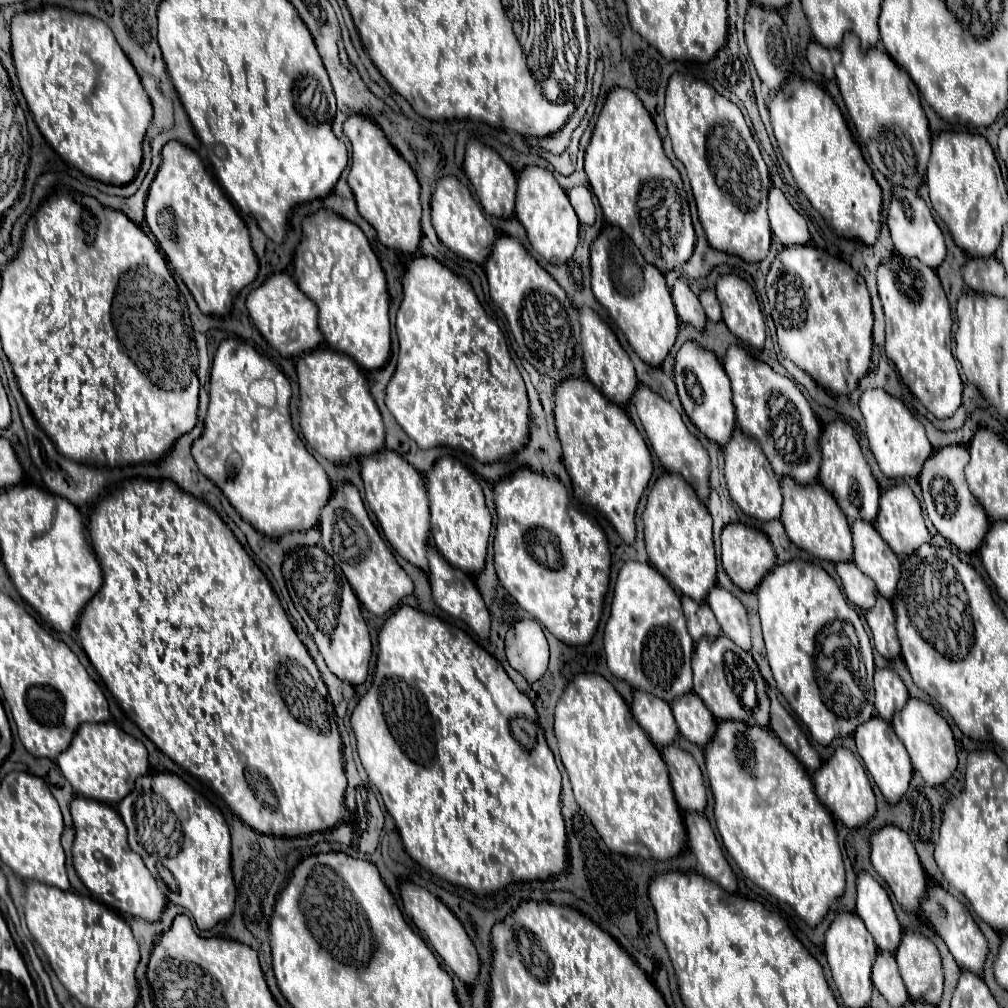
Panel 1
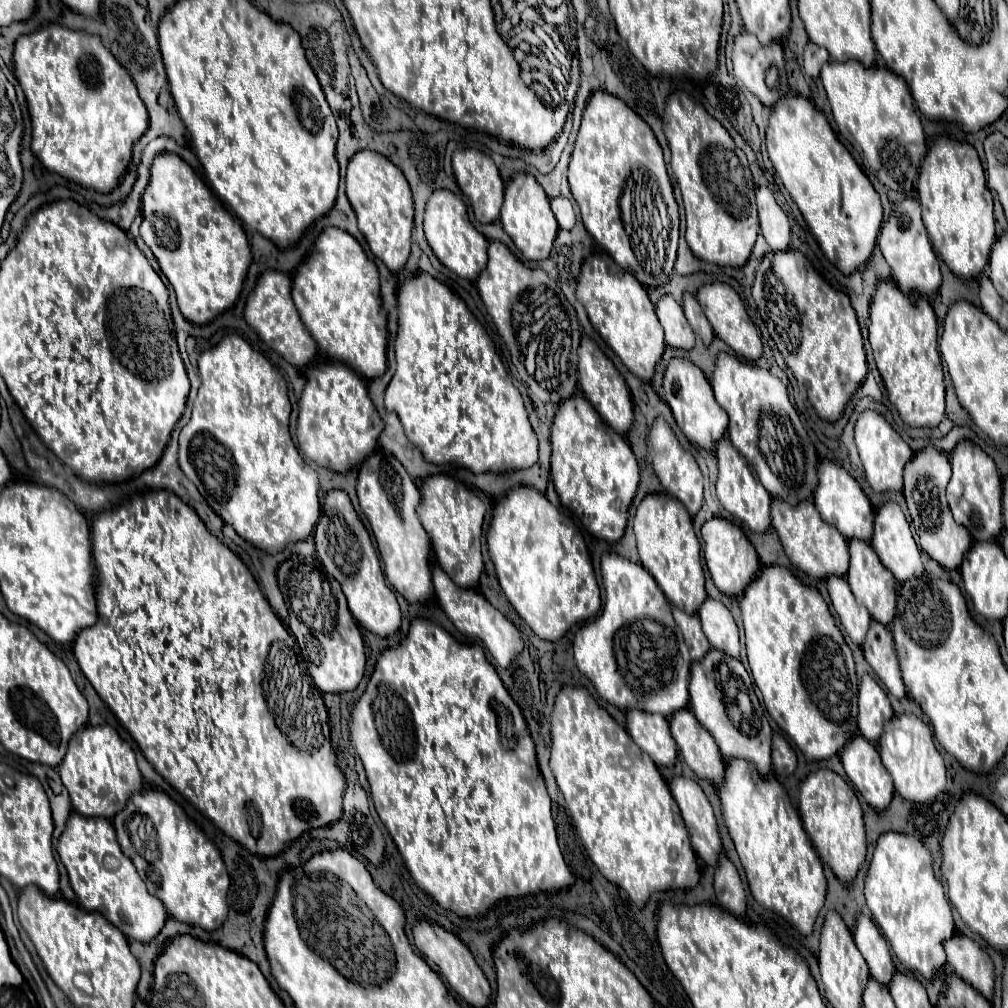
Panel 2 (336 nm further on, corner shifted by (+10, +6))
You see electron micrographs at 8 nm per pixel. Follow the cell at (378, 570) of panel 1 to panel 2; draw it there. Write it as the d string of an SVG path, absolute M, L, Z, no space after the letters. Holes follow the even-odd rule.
M332 489L326 493L322 503L322 515L314 531L314 541L318 559L322 561L328 575L332 575L340 583L348 599L348 609L358 625L380 637L390 637L392 633L396 633L402 621L398 601L386 585L370 535L344 491Z

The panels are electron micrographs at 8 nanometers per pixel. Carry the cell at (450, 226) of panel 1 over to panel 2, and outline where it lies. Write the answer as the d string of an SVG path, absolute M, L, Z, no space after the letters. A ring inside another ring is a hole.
M440 189L430 195L426 213L424 213L424 233L426 233L428 245L432 247L434 255L440 259L440 263L444 267L448 267L450 271L454 271L458 277L476 281L476 277L484 271L488 241L470 223L464 201L458 195L454 195L452 191Z

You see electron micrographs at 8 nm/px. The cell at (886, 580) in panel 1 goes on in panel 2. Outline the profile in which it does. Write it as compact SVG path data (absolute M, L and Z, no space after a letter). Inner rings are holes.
M852 539L850 541L850 569L848 569L848 585L856 597L858 603L862 603L872 619L876 619L882 625L890 625L896 615L896 593L898 593L898 581L892 577L892 573L880 563L878 555L866 541Z

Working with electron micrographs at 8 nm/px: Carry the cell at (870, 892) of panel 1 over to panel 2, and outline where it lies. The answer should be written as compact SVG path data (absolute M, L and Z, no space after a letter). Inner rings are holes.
M866 915L858 917L856 931L854 931L854 941L856 941L862 957L868 963L870 977L876 979L878 983L888 985L892 981L894 971L896 971L894 965L892 965L890 949L888 949L886 939L880 935L878 927Z

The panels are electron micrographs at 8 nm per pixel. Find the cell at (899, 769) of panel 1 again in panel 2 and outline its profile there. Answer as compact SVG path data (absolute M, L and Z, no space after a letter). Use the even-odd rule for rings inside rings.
M856 735L842 749L840 761L850 783L860 791L866 803L876 813L882 813L894 797L894 783L880 761L878 749L864 737Z

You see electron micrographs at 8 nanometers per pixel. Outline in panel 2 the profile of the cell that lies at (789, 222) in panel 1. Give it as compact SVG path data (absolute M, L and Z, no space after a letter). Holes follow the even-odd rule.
M768 187L756 189L760 231L772 251L786 251L790 245L790 223Z

